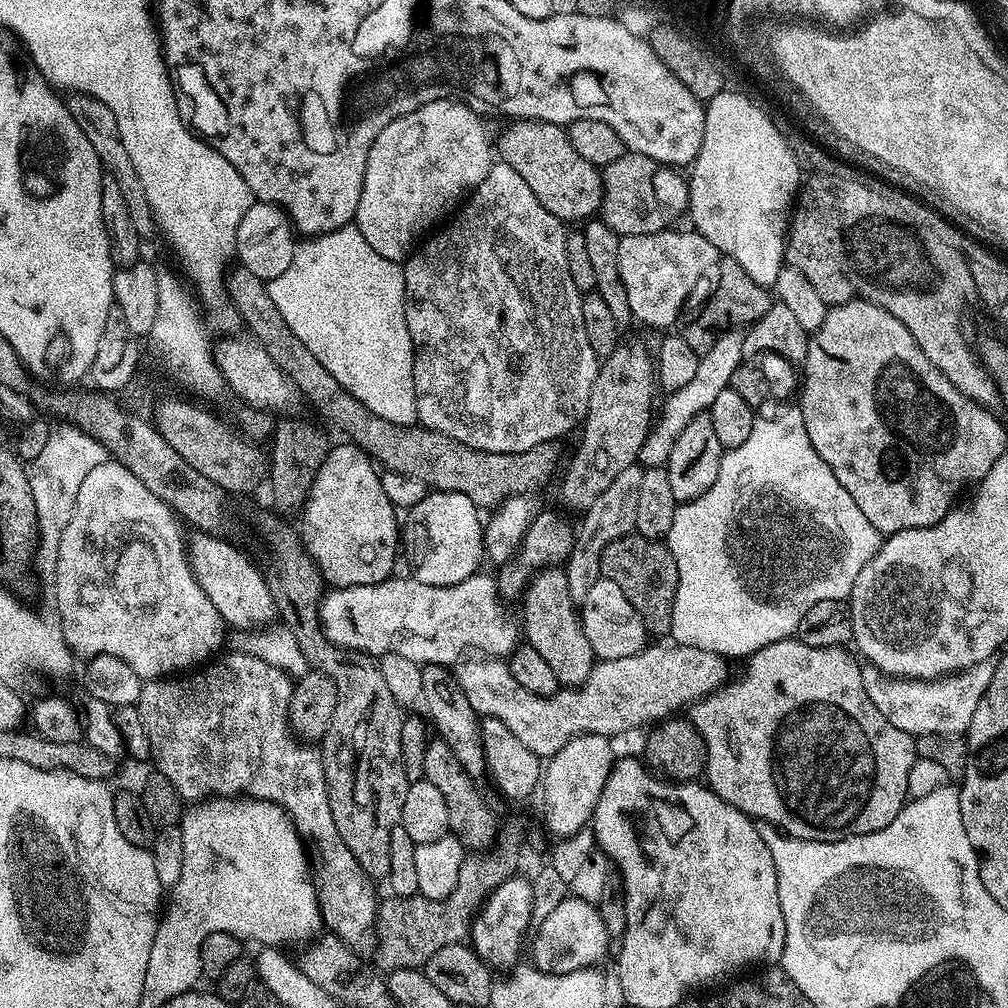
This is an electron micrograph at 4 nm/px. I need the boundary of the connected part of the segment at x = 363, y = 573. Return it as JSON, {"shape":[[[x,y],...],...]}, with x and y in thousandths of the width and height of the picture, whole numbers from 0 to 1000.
{"shape":[[[340,438],[326,443],[325,452],[312,474],[312,482],[300,505],[303,524],[300,524],[300,535],[303,544],[310,552],[310,557],[317,563],[322,576],[329,583],[343,581],[363,581],[374,579],[390,570],[389,563],[393,560],[393,540],[395,544],[394,505],[390,504],[387,494],[379,490],[377,468],[368,452],[348,438]]]}

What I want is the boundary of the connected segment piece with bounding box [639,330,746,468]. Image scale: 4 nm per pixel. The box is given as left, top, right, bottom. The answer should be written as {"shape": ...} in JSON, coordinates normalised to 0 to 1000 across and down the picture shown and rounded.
{"shape":[[[731,327],[721,329],[712,335],[712,339],[708,339],[708,343],[704,343],[704,347],[700,347],[695,352],[692,359],[692,368],[688,371],[688,375],[681,383],[677,383],[677,387],[666,390],[662,394],[663,398],[659,401],[659,413],[663,417],[648,420],[646,429],[643,430],[641,438],[635,447],[634,459],[639,464],[653,464],[662,461],[665,454],[665,446],[669,446],[669,438],[673,435],[673,431],[677,427],[681,427],[681,423],[685,423],[685,419],[690,413],[697,413],[705,406],[708,395],[712,395],[712,391],[716,391],[716,387],[720,387],[726,380],[726,372],[728,367],[732,367],[734,361],[739,360],[738,345],[740,346],[740,333],[737,328]]]}

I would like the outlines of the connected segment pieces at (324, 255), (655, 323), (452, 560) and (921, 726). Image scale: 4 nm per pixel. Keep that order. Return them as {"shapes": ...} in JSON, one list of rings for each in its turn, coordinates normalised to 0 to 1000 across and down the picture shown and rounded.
{"shapes":[[[[348,221],[341,226],[324,230],[318,234],[311,234],[295,241],[292,256],[288,256],[288,264],[284,264],[283,270],[276,272],[276,276],[265,279],[265,283],[267,292],[276,296],[278,311],[280,315],[284,315],[288,327],[292,327],[292,331],[296,331],[296,335],[300,335],[300,343],[304,343],[304,347],[308,347],[308,351],[312,351],[312,355],[315,355],[315,359],[319,359],[319,363],[323,363],[323,367],[327,367],[327,371],[331,371],[331,375],[339,384],[347,387],[347,391],[351,391],[351,395],[358,397],[371,411],[375,411],[375,415],[383,415],[383,419],[414,420],[413,392],[411,391],[411,349],[401,311],[401,267],[394,259],[379,256],[379,252],[375,252],[375,248],[371,248],[371,244],[367,244],[367,240],[363,240],[363,236],[359,236],[356,225],[352,221]]],[[[660,228],[653,232],[641,232],[640,234],[617,234],[615,236],[615,243],[613,244],[613,268],[617,272],[617,284],[621,284],[621,296],[625,300],[625,308],[628,314],[632,318],[636,317],[639,321],[644,321],[647,325],[663,325],[675,313],[675,309],[679,306],[679,301],[683,298],[683,293],[689,288],[694,282],[694,277],[701,272],[702,269],[709,267],[712,262],[712,251],[710,246],[698,234],[694,233],[689,228],[682,228],[683,230],[666,230]]],[[[426,487],[415,502],[404,505],[405,517],[399,520],[399,540],[405,543],[405,556],[409,559],[408,574],[419,577],[423,581],[450,581],[462,573],[473,570],[476,555],[482,552],[480,542],[480,520],[477,505],[472,503],[462,490],[457,488]]],[[[976,655],[957,667],[935,671],[932,675],[899,675],[892,671],[880,671],[864,661],[854,662],[853,668],[859,688],[863,688],[863,696],[867,696],[867,700],[871,700],[871,704],[875,704],[875,708],[891,720],[891,724],[907,732],[915,728],[951,731],[959,727],[966,704],[970,704],[970,696],[974,696],[987,664],[984,655]]]]}

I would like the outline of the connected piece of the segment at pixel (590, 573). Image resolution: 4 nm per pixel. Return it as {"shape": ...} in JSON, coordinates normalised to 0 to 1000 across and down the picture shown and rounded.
{"shape":[[[634,459],[626,460],[617,466],[617,470],[613,470],[613,474],[609,474],[609,478],[605,478],[605,483],[596,492],[589,494],[587,501],[578,509],[579,517],[573,520],[571,535],[566,539],[563,555],[559,561],[565,577],[565,589],[572,597],[578,597],[585,581],[597,573],[597,546],[601,546],[607,536],[628,531],[633,514],[633,485],[637,482],[638,469],[639,464]]]}

